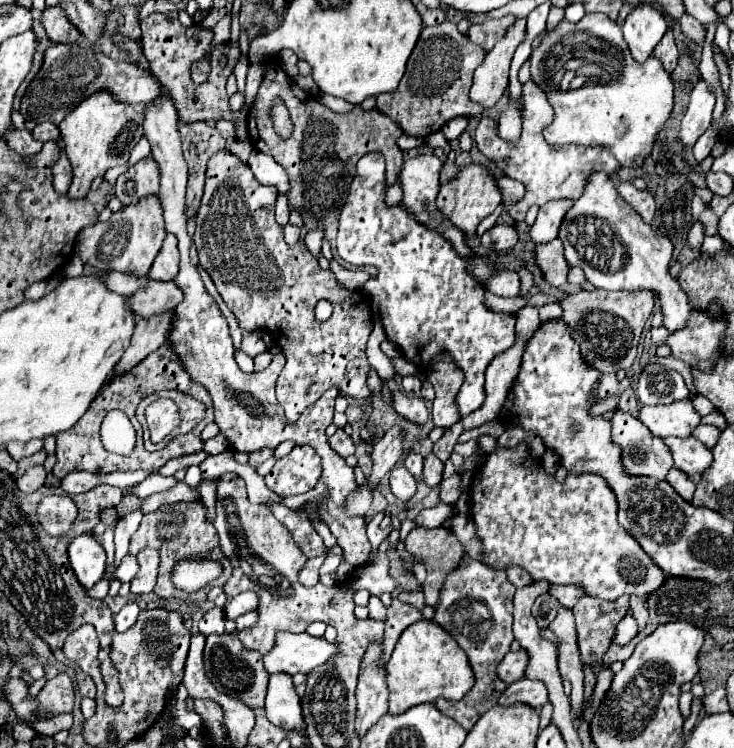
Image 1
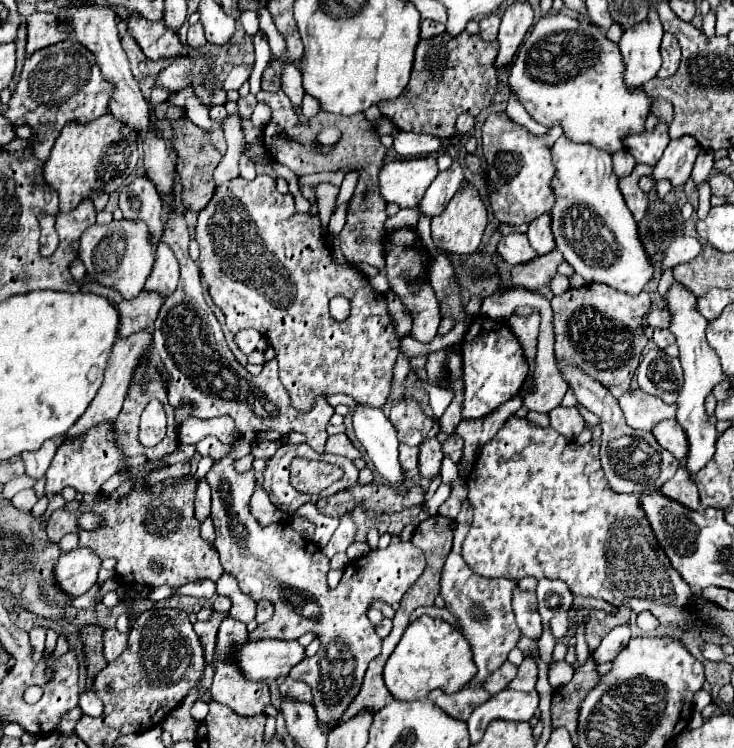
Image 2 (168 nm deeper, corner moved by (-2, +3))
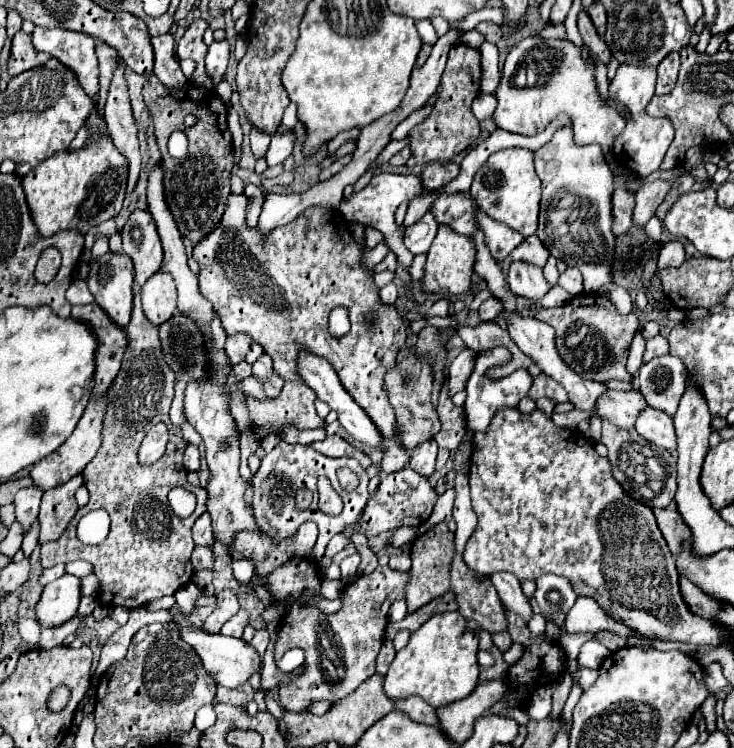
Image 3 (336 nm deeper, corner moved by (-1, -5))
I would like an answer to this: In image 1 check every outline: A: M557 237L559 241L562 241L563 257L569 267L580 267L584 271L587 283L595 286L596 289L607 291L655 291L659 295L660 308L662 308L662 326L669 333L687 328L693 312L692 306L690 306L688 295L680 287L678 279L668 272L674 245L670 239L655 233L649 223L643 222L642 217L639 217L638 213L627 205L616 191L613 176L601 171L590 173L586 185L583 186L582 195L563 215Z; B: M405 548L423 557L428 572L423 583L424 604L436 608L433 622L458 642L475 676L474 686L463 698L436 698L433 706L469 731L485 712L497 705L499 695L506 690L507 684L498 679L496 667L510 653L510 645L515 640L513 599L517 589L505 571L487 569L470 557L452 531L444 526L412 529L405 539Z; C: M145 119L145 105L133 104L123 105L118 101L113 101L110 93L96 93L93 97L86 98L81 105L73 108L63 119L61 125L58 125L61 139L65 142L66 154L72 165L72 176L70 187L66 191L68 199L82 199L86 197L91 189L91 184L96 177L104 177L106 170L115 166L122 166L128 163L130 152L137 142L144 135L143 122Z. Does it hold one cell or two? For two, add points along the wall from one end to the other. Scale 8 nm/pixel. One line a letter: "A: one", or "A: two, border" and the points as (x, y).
A: one
B: two, border (464, 550), (460, 554), (458, 563), (443, 579), (435, 606)
C: one

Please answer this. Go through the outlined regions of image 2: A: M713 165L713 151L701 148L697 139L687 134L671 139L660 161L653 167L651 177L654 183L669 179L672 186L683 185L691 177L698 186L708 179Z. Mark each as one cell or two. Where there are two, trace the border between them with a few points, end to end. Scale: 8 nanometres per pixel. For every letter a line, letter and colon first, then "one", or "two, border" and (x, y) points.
A: two, border (701, 148), (693, 162), (691, 176)

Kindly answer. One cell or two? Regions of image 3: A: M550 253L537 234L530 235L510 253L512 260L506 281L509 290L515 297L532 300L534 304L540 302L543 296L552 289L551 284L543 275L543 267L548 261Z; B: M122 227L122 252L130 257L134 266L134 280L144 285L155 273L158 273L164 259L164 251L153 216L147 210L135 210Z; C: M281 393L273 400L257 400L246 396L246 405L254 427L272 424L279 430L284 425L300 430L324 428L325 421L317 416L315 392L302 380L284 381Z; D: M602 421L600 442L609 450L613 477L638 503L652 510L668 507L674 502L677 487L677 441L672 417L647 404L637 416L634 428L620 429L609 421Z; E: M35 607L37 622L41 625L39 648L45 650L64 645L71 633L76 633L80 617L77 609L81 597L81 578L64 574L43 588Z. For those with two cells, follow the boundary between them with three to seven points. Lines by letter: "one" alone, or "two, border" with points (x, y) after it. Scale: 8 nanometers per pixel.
A: two, border (512, 261), (521, 260), (542, 268)
B: one
C: one
D: two, border (633, 428), (649, 442), (674, 453)
E: two, border (76, 616), (58, 626), (42, 628)

